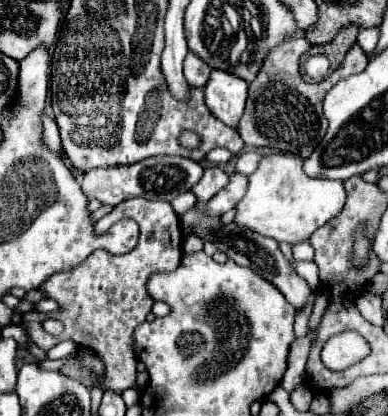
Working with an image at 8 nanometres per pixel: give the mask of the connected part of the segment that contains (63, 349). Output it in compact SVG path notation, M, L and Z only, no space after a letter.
M64 341L54 347L52 347L47 352L47 358L50 360L56 360L67 356L76 350L76 344L73 341Z

